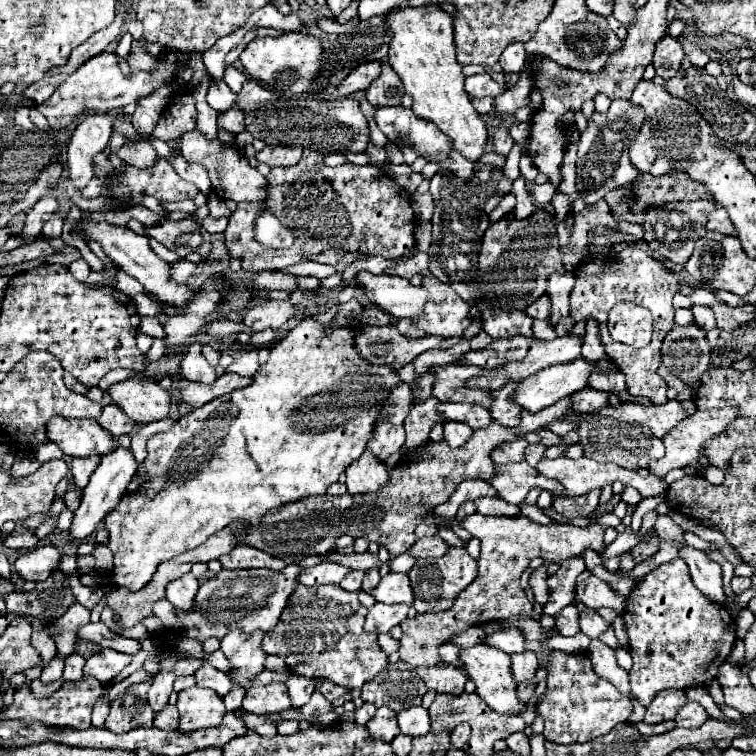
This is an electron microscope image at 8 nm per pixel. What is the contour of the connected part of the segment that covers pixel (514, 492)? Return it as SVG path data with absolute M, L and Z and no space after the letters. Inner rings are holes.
M527 461L495 465L495 477L489 483L497 489L497 497L513 505L519 505L533 487L547 489L551 493L561 493L561 495L565 493L565 487L557 479L543 477Z

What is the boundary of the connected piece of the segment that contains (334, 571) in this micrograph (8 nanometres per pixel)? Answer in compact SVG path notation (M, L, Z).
M321 563L321 565L317 565L317 567L311 567L311 569L305 569L303 573L301 573L301 583L303 585L309 585L309 587L313 587L313 585L323 585L323 583L341 583L349 573L351 573L353 569L349 569L349 567L343 567L343 565L339 565L339 563Z

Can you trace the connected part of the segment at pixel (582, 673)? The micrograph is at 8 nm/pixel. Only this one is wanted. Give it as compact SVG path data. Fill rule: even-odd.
M553 651L549 657L547 665L549 677L547 677L547 695L545 701L537 705L536 710L545 719L545 731L547 731L547 741L555 743L583 743L591 741L599 735L609 733L617 723L625 723L633 711L633 703L627 695L619 693L609 681L597 677L591 669L591 661L587 659L585 653L563 653L563 651Z

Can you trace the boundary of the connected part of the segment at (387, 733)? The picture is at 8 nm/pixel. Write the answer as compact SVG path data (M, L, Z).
M389 707L377 709L371 721L367 721L367 731L373 739L381 739L385 743L391 743L399 735L399 725L397 725L397 715Z

